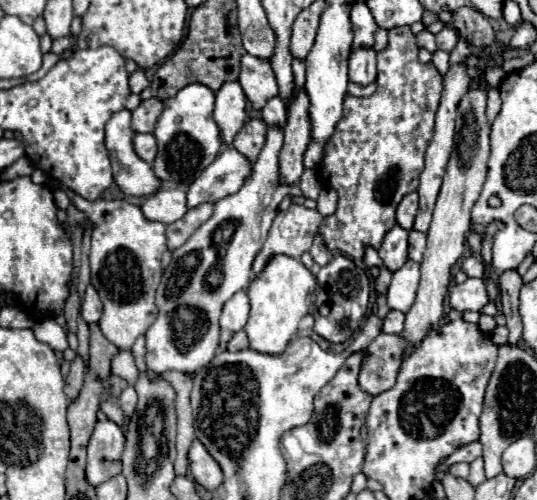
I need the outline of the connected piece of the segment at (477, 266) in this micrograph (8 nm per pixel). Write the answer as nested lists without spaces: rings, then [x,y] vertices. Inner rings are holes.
[[[470,256],[462,262],[462,272],[470,278],[482,278],[482,258],[480,256]]]

